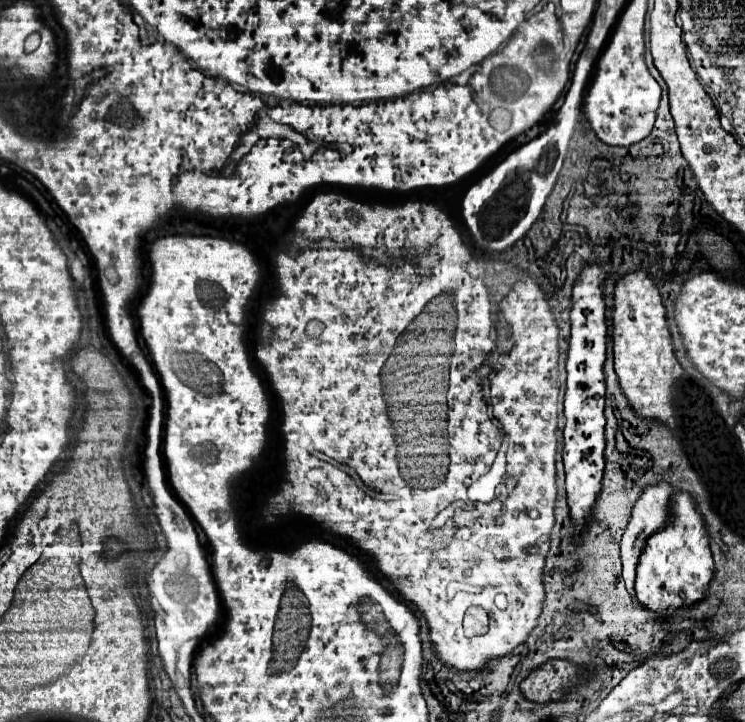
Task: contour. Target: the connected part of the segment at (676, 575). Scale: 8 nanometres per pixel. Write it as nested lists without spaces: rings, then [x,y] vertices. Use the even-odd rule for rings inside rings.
[[[677,491],[673,495],[671,509],[671,523],[647,539],[645,551],[637,565],[637,599],[645,609],[653,611],[657,619],[669,619],[677,609],[687,609],[703,601],[715,571],[707,531],[691,495]]]

